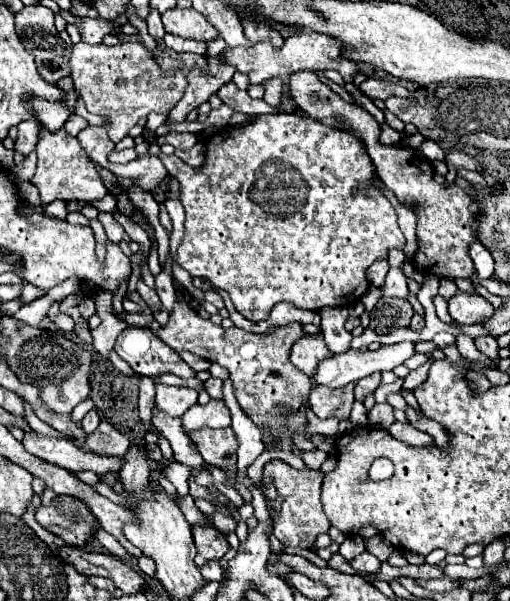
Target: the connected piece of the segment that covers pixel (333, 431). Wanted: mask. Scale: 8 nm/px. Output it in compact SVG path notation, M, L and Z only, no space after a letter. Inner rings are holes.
M309 411L309 415L307 415L307 419L309 419L309 429L311 429L311 433L323 433L324 436L331 436L335 438L340 436L338 431L340 419L317 419L311 411Z

